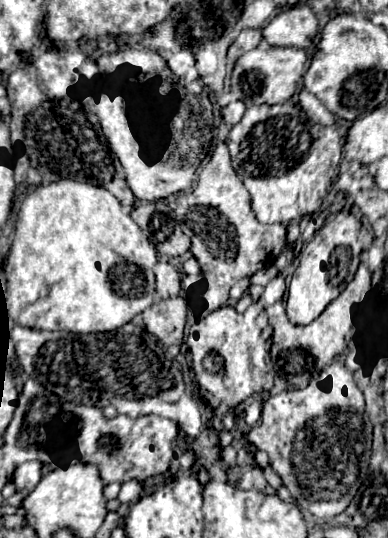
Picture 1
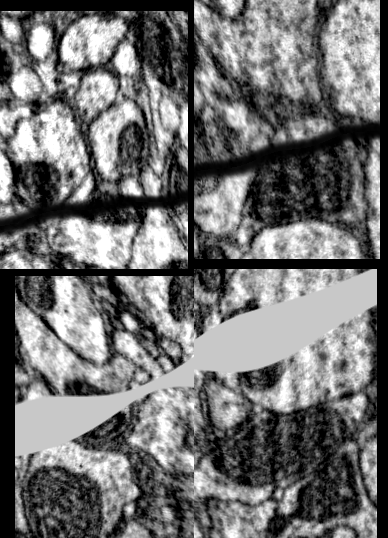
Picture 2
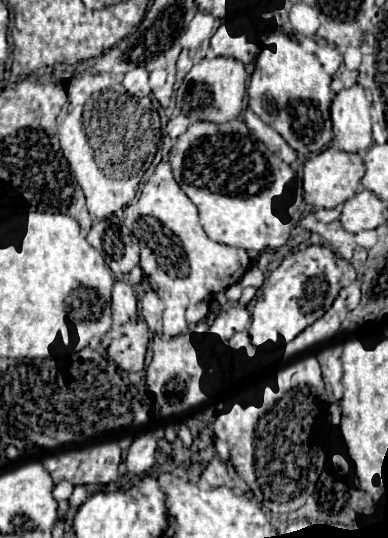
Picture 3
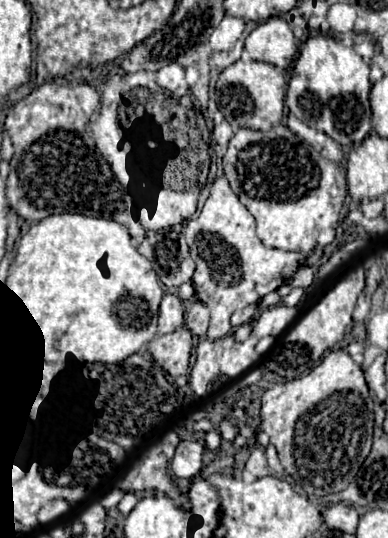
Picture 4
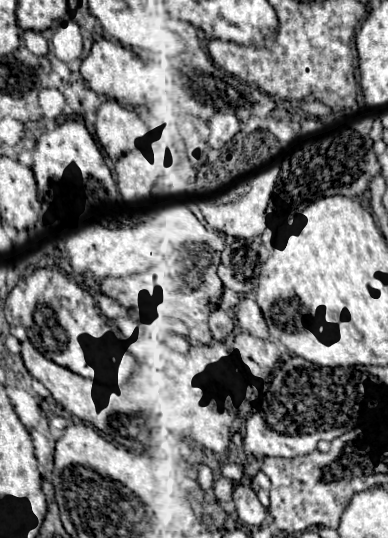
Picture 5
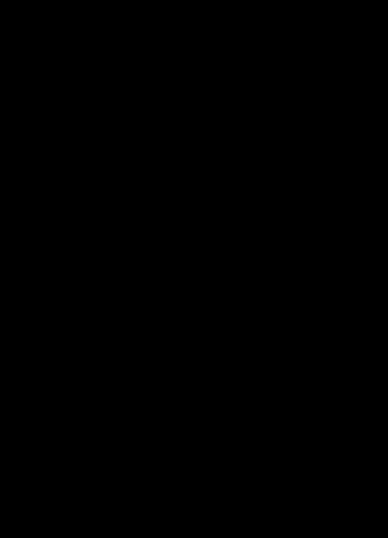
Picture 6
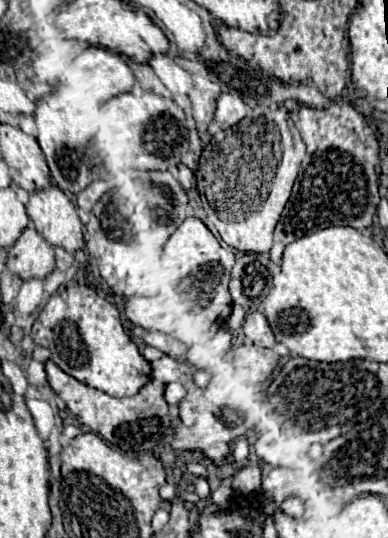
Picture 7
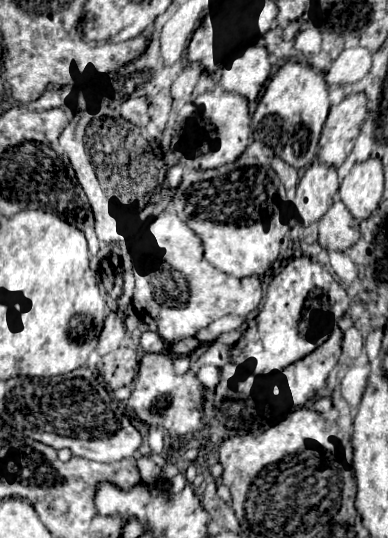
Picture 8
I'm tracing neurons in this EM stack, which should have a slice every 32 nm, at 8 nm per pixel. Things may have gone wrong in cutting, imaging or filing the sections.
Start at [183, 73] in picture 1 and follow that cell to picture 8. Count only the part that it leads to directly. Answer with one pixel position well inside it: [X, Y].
[134, 110]

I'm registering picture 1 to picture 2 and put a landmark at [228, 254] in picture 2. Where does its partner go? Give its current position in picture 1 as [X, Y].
[144, 216]

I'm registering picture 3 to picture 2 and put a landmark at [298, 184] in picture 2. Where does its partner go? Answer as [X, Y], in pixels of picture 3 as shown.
[36, 179]

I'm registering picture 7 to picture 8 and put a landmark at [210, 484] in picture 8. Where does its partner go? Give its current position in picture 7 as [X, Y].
[177, 503]

